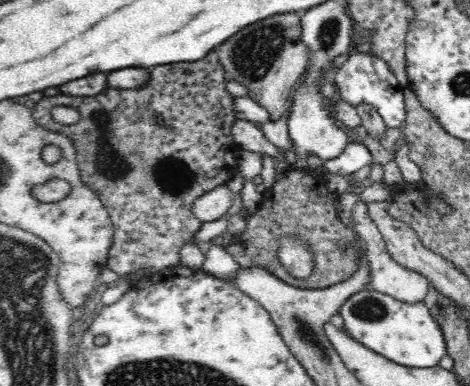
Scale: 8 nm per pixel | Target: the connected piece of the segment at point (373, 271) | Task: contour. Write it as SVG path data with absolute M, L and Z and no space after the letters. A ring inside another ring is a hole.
M360 201L356 202L356 205L354 208L352 208L351 220L354 231L358 237L363 239L363 242L366 246L365 254L369 267L369 282L367 283L366 287L362 288L362 290L378 291L408 304L422 302L429 291L428 280L416 272L412 272L406 268L403 268L390 256L378 226L374 225L374 221L370 219L370 214L367 210L367 204L364 204L364 202Z

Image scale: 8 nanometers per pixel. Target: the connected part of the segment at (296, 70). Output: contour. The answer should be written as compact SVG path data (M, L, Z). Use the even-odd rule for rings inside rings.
M294 12L272 14L268 18L262 18L258 22L248 24L240 32L236 32L228 38L226 42L222 42L222 44L213 48L218 55L220 64L227 72L227 79L247 86L251 98L260 103L260 106L269 110L272 121L280 120L280 116L286 112L292 88L309 63L311 50L301 41L301 32L300 14Z

